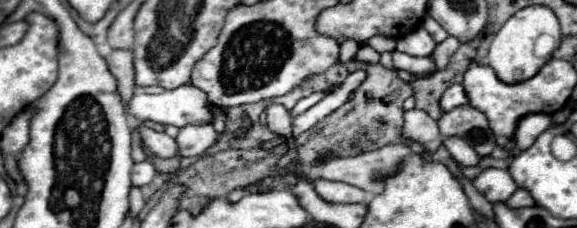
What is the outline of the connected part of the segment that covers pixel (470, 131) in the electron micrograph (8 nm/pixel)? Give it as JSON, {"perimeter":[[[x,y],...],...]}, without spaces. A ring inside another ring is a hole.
{"perimeter":[[[460,105],[438,119],[438,129],[442,137],[462,137],[466,139],[482,157],[490,155],[496,147],[494,135],[488,127],[486,117],[470,105]]]}

